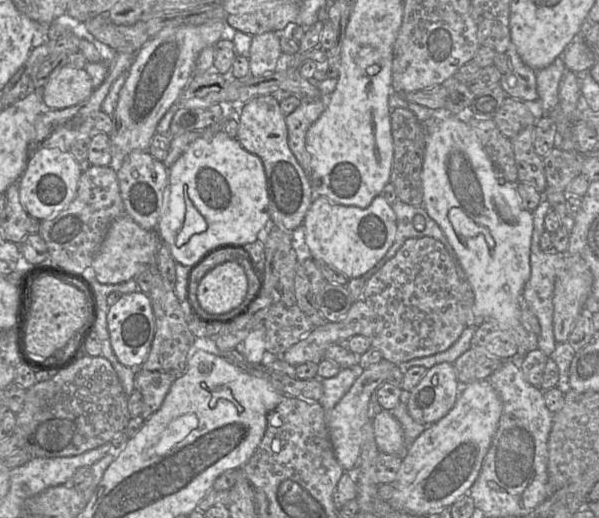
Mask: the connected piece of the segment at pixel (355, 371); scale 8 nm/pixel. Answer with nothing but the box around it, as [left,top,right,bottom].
[319,365,363,413]

